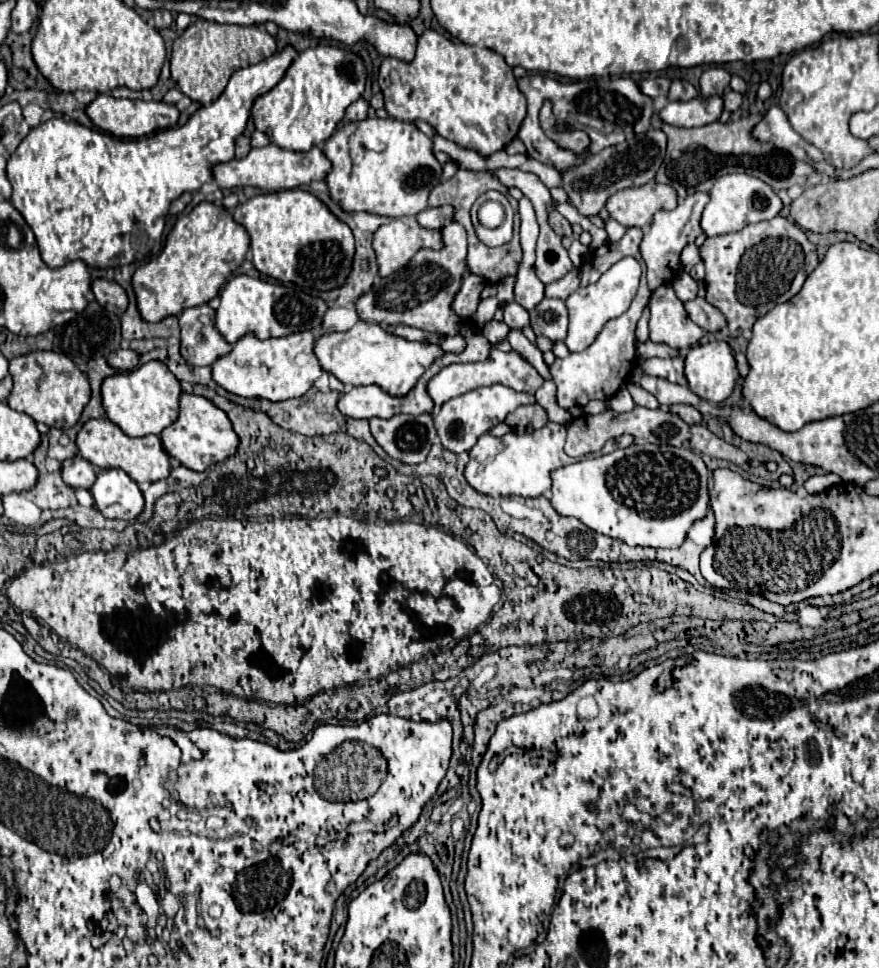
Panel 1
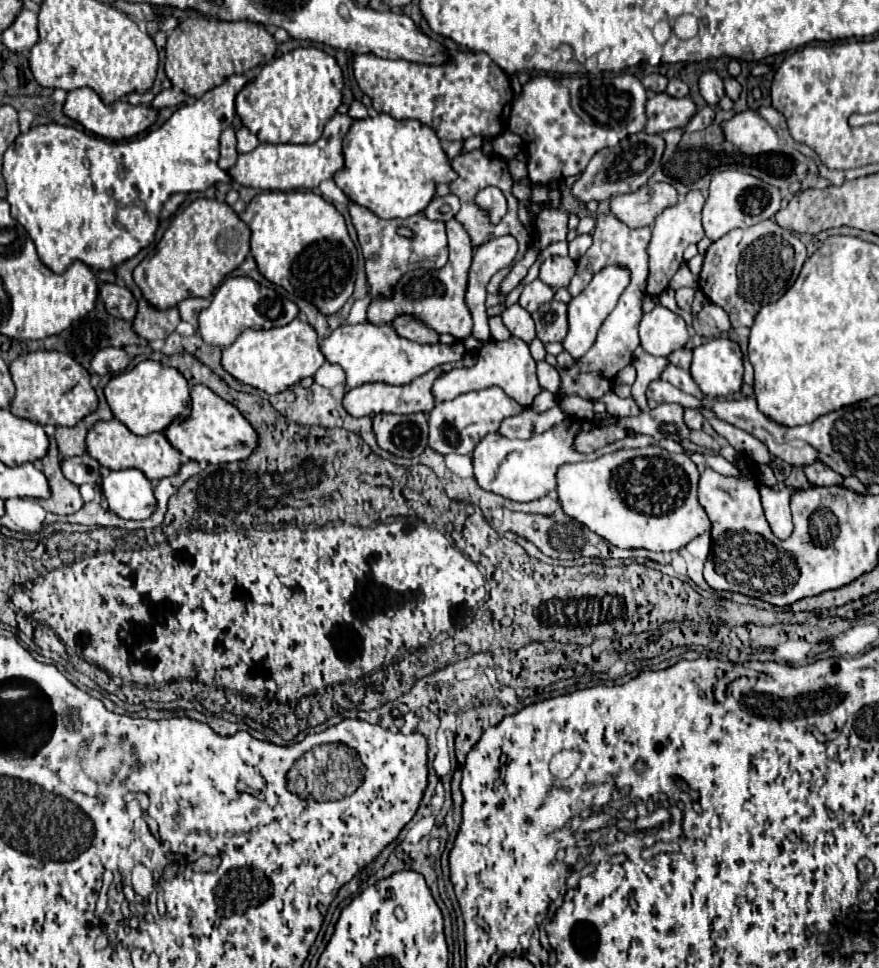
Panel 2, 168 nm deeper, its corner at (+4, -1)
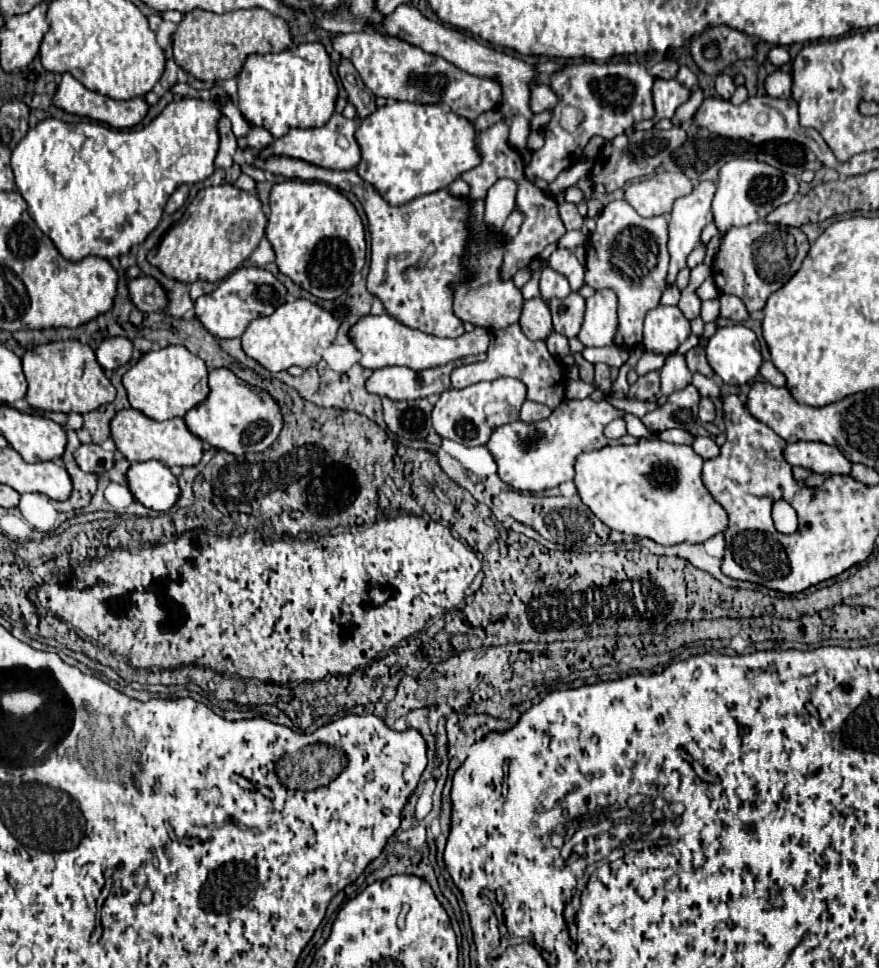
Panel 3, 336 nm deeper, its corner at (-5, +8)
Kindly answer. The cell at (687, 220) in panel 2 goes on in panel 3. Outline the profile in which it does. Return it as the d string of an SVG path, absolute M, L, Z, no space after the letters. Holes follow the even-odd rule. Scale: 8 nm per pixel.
M701 181L697 187L693 187L693 191L689 195L679 197L673 205L673 211L669 213L669 243L667 243L667 249L669 249L669 255L671 255L669 273L667 273L667 283L669 285L675 283L675 277L677 277L679 269L683 269L687 265L689 253L701 243L699 241L701 229L713 221L713 213L711 213L713 195L715 195L715 183Z

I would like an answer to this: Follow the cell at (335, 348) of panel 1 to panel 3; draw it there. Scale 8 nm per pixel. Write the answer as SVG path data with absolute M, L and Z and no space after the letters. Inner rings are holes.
M387 313L377 315L377 317L375 315L361 317L349 329L349 339L359 349L359 353L361 353L359 363L365 369L381 369L381 367L389 367L389 365L401 365L401 367L409 367L413 371L421 371L421 369L445 365L449 361L455 361L455 359L461 359L467 355L485 353L487 345L489 345L489 335L487 335L487 329L483 329L483 327L475 327L471 333L463 333L461 337L455 337L455 339L441 339L435 335L421 333L417 329L409 329Z

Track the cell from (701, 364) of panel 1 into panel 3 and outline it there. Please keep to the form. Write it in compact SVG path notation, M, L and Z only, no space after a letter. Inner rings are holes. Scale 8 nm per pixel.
M727 325L717 329L717 333L707 341L705 351L713 373L727 385L745 385L757 375L759 365L763 361L757 335L745 325Z

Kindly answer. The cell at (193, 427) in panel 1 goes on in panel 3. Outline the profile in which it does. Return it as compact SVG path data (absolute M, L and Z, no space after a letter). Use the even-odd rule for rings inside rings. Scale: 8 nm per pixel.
M221 367L209 373L209 395L185 415L185 425L195 437L209 443L211 447L233 455L243 455L271 447L283 427L283 419L279 405L269 395L265 397L263 393L257 393L229 369Z

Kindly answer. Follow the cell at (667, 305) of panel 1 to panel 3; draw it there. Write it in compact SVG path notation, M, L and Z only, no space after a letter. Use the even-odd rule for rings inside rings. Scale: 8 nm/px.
M659 305L645 315L643 345L655 353L669 355L691 335L689 319L679 311L679 307Z

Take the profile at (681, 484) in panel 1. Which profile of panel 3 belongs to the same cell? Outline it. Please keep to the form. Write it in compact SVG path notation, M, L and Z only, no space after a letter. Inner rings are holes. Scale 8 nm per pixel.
M641 439L635 445L617 445L603 447L597 451L587 451L575 461L575 487L581 501L611 529L635 535L649 537L659 545L677 545L677 543L703 543L705 539L725 531L727 513L711 497L701 481L703 459L689 445L675 445L661 439Z

